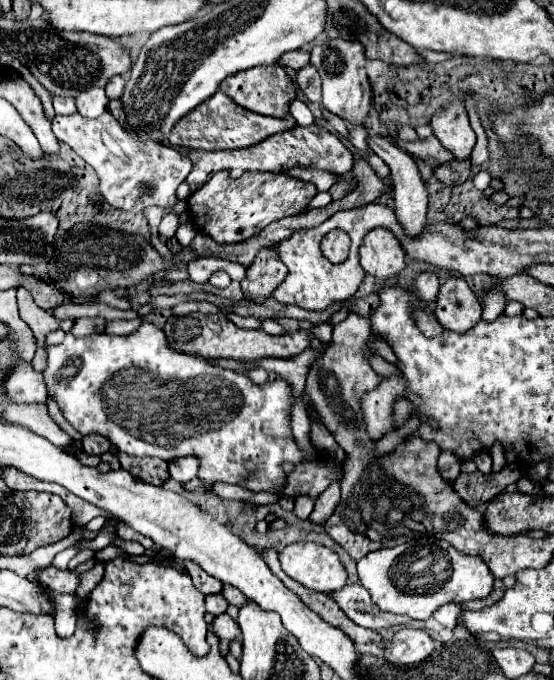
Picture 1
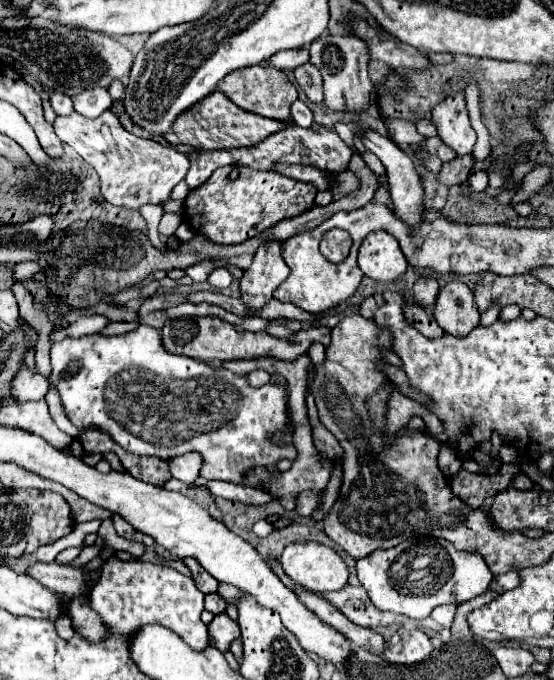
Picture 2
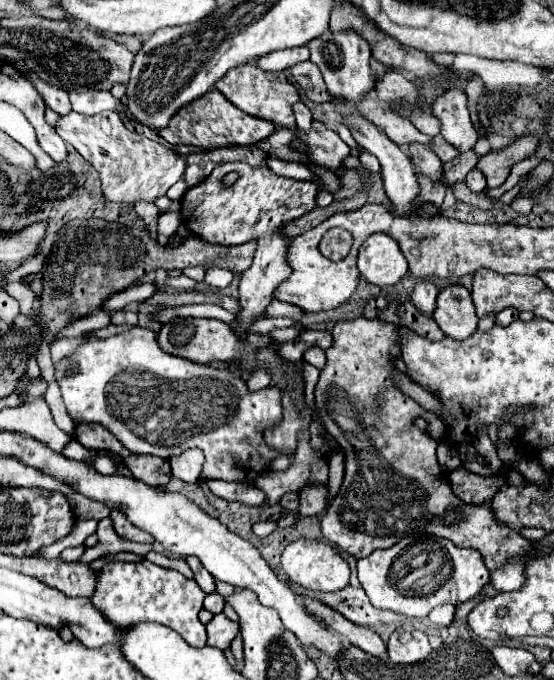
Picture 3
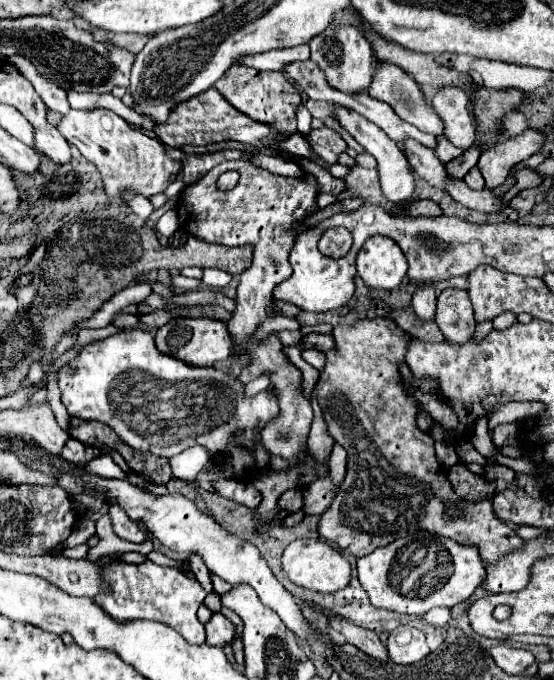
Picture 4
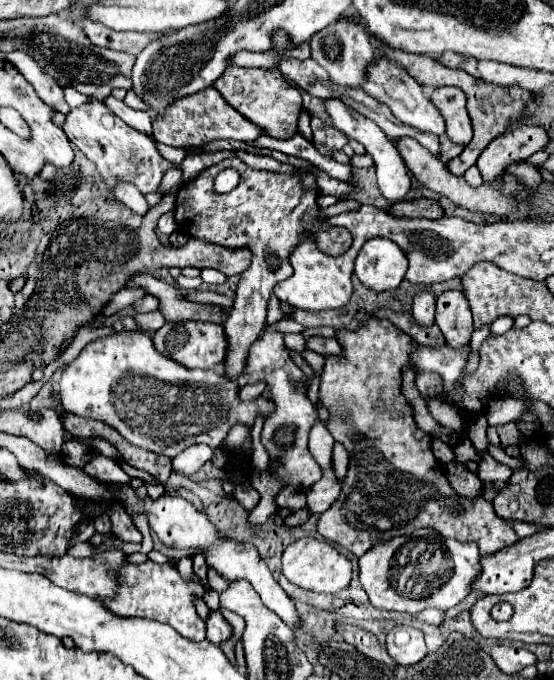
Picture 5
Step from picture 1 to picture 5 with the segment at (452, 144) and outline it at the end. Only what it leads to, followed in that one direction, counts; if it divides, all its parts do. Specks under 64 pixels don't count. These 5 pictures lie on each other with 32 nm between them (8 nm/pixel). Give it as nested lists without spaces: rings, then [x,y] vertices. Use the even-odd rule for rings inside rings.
[[[454,86],[436,88],[432,94],[432,104],[438,108],[446,122],[446,136],[460,146],[472,140],[472,122],[466,112],[466,94]]]

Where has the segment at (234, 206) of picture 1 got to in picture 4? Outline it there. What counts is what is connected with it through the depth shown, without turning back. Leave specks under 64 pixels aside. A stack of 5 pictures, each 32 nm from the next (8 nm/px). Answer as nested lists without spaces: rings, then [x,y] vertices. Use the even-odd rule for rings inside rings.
[[[234,160],[214,166],[202,180],[186,186],[186,190],[180,194],[178,218],[180,226],[188,234],[222,246],[254,244],[252,266],[240,274],[236,312],[232,314],[232,320],[226,322],[230,334],[234,336],[234,342],[242,350],[254,338],[258,324],[268,318],[272,290],[292,274],[292,266],[288,262],[288,254],[296,240],[296,234],[292,230],[308,214],[318,210],[316,206],[318,192],[320,188],[314,176],[284,178],[264,168],[256,168],[250,162]],[[228,170],[236,170],[240,174],[240,180],[228,194],[222,194],[216,182],[218,176]]]

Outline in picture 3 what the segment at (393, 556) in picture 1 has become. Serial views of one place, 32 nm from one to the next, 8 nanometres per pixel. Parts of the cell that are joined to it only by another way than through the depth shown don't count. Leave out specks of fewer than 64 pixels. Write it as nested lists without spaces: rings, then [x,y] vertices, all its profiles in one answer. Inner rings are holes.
[[[408,536],[392,548],[374,550],[370,556],[360,558],[358,580],[376,608],[398,612],[410,618],[426,618],[436,606],[456,606],[478,596],[490,582],[490,570],[476,550],[456,548],[444,538],[422,536],[420,540]]]

